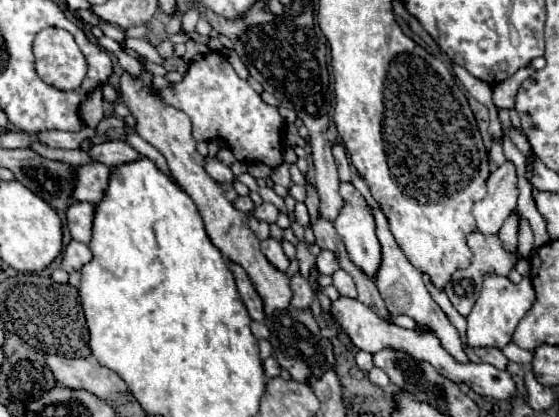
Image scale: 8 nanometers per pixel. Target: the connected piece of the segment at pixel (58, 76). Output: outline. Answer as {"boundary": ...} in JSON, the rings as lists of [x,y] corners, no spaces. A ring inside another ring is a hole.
{"boundary":[[[57,27],[43,29],[33,43],[33,53],[37,73],[47,85],[61,91],[81,87],[87,75],[87,59],[69,31]]]}

